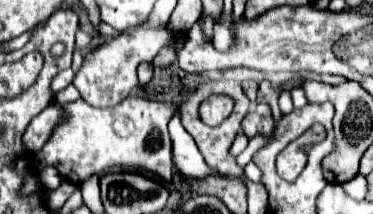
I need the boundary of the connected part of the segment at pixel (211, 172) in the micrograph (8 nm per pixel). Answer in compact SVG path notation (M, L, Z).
M173 117L170 120L169 135L171 135L171 143L173 143L173 163L175 169L181 175L189 175L200 179L223 177L214 169L207 167L201 151L193 143L193 137L183 129L180 117Z

